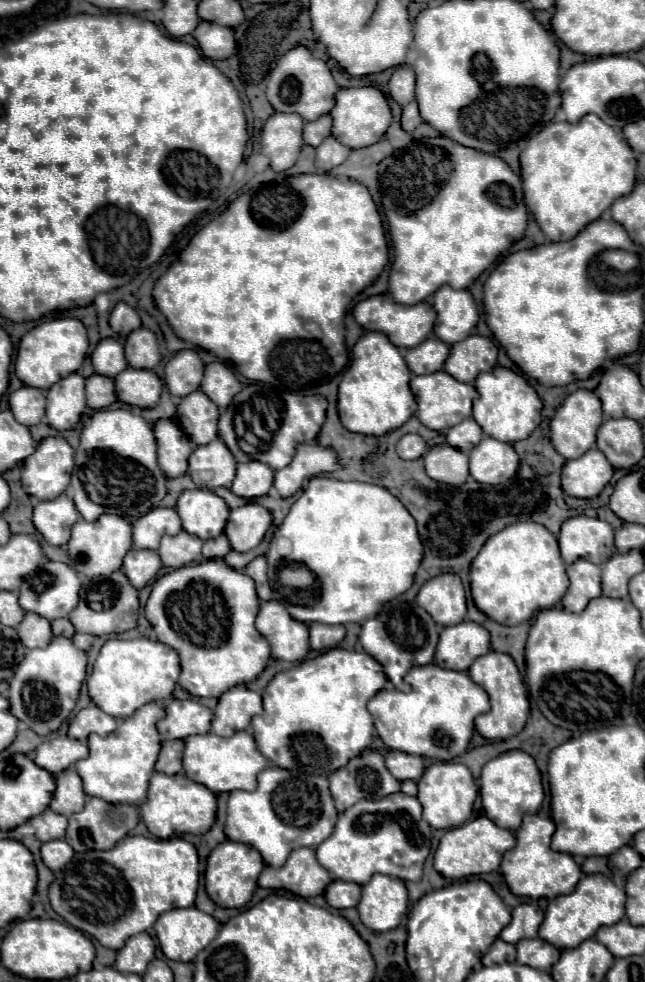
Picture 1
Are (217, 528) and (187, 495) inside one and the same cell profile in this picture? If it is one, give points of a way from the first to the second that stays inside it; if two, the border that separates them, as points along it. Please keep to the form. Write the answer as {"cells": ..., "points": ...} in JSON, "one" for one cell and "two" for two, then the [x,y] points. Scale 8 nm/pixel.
{"cells":"one","points":[[195,500],[190,494]]}

